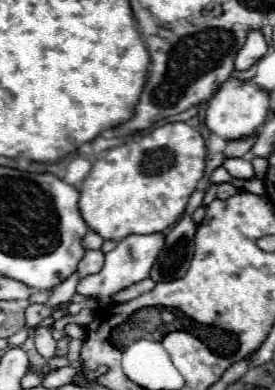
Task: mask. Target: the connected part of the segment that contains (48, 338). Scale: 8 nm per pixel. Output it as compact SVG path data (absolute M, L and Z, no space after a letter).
M38 326L38 328L36 328L36 336L34 336L34 344L36 344L36 350L40 352L40 356L44 356L46 360L56 358L58 342L54 340L54 336L52 336L52 330L50 330L50 328Z

